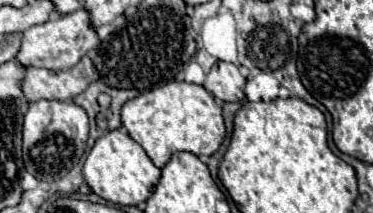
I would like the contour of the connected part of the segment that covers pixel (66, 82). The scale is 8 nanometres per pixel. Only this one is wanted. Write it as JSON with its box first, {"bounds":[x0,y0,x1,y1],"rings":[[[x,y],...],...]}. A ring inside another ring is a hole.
{"bounds":[22,56,94,102],"rings":[[[84,56],[70,70],[46,70],[46,68],[26,68],[22,82],[24,96],[28,102],[36,100],[60,100],[70,102],[82,94],[94,80],[94,66],[88,56]]]}

